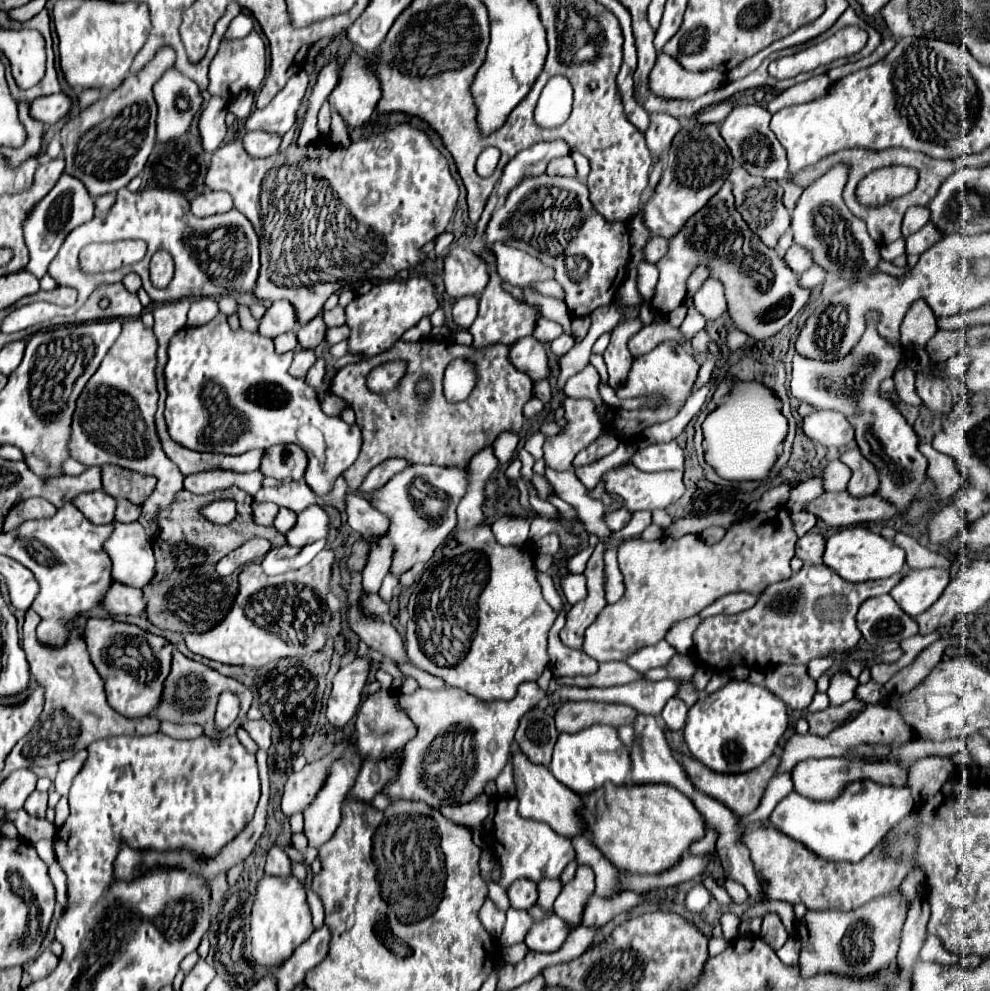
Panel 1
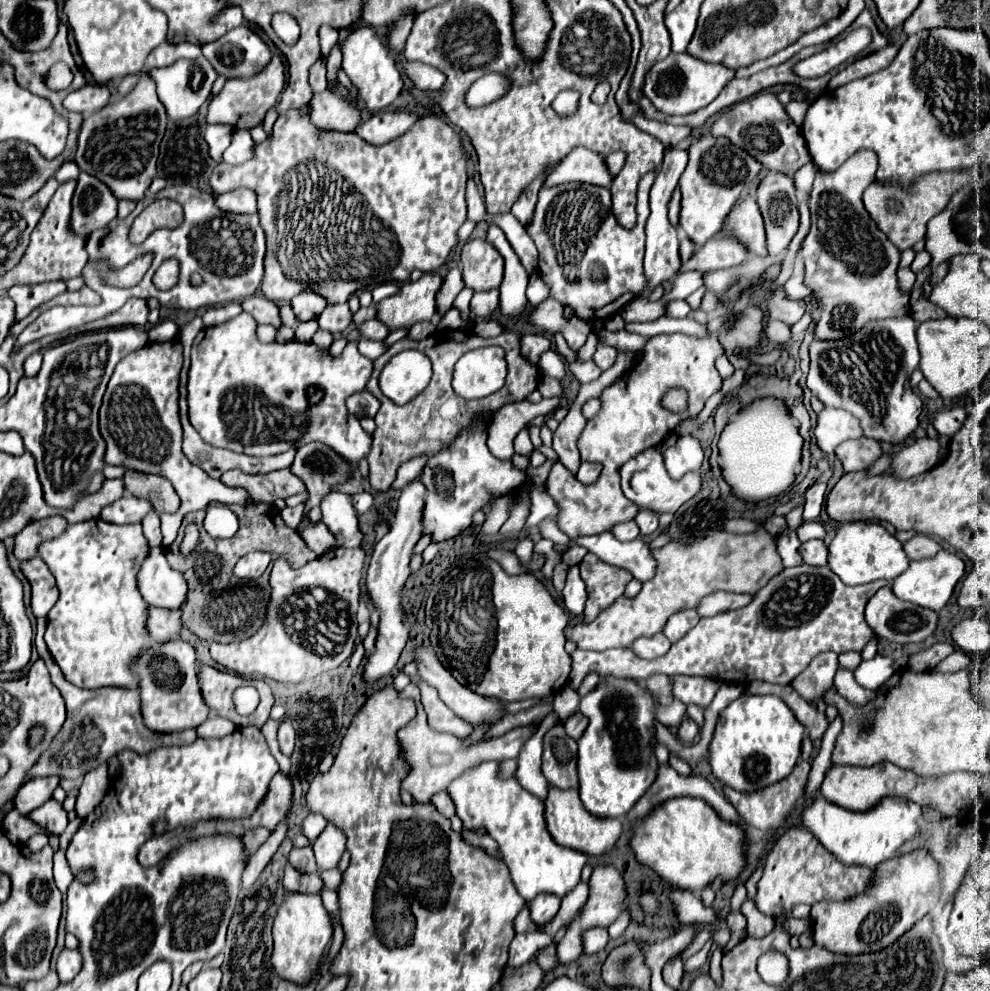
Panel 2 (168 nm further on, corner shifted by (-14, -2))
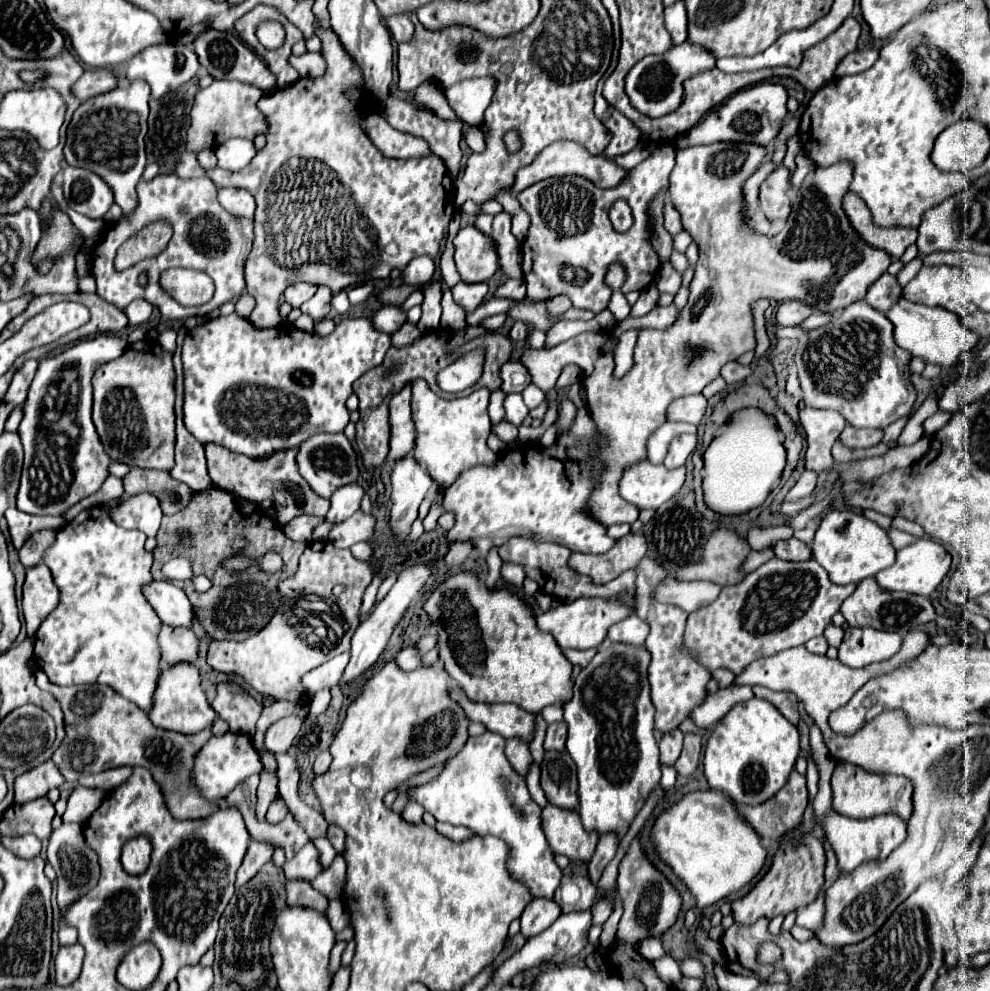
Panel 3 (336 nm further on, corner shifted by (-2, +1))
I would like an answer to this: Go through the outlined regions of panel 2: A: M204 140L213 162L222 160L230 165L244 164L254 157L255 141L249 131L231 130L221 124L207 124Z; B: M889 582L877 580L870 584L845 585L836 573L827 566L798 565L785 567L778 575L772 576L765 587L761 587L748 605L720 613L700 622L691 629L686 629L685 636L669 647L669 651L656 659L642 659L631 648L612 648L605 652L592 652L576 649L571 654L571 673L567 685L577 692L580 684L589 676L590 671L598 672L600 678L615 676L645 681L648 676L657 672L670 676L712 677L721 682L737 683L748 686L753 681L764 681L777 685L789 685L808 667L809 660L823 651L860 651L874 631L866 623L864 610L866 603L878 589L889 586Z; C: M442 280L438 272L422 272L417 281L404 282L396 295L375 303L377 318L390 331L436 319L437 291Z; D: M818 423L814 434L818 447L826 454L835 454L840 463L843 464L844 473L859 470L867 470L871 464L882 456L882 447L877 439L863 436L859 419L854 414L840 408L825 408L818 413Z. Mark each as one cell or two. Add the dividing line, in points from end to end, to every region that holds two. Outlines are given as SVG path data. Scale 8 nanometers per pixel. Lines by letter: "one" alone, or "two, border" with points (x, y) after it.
A: two, border (233, 130), (230, 143), (222, 153), (223, 159)
B: one
C: one
D: two, border (862, 436), (845, 440), (834, 451), (835, 453)

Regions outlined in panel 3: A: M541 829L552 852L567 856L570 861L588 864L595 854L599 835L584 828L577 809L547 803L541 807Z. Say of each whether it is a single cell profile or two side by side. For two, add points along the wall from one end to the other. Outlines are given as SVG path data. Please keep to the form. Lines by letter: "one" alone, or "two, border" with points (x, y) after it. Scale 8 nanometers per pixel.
A: one

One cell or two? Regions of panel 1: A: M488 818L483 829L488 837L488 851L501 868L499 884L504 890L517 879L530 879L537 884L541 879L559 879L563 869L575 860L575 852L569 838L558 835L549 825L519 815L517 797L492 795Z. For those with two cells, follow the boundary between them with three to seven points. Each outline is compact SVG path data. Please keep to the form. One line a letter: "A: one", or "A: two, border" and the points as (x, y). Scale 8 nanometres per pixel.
A: one

